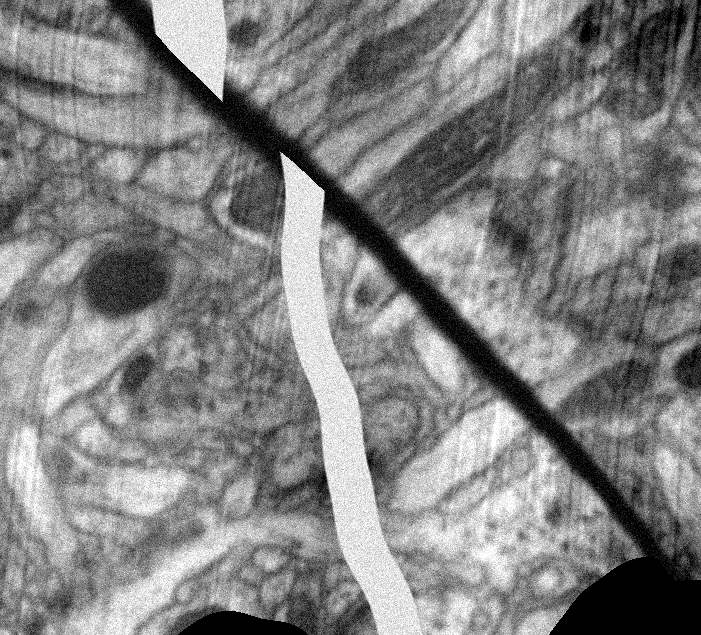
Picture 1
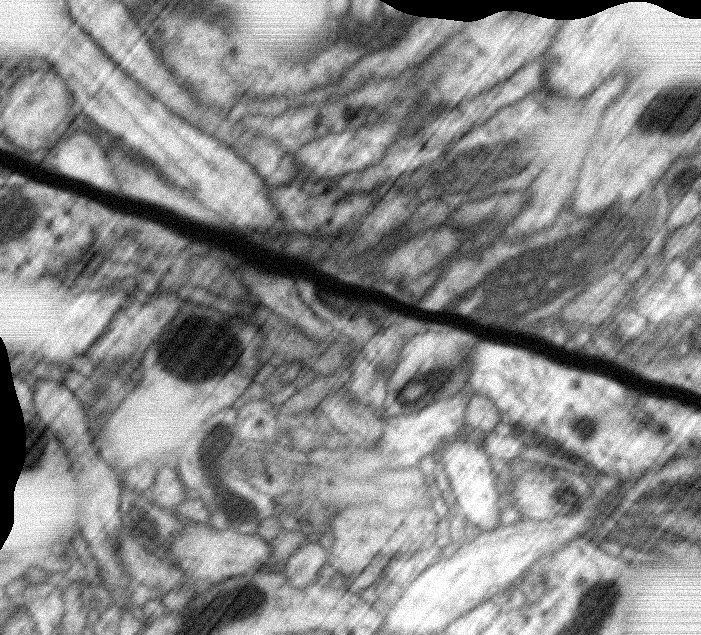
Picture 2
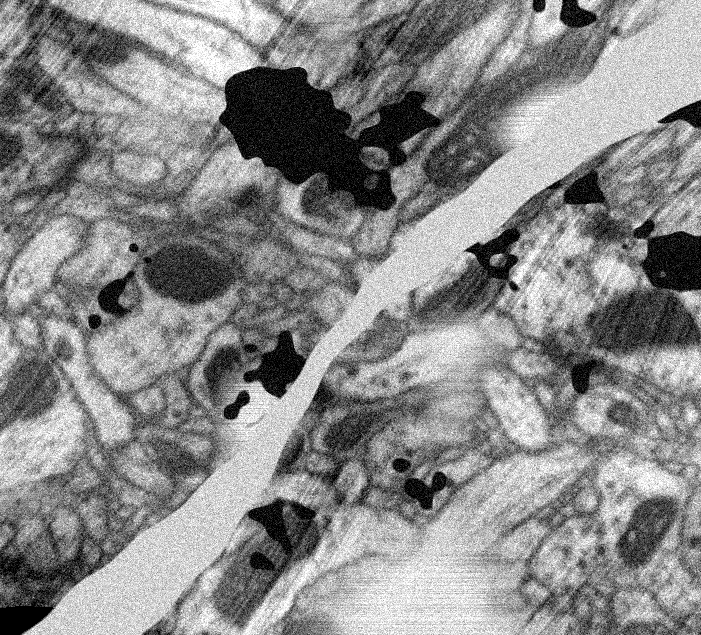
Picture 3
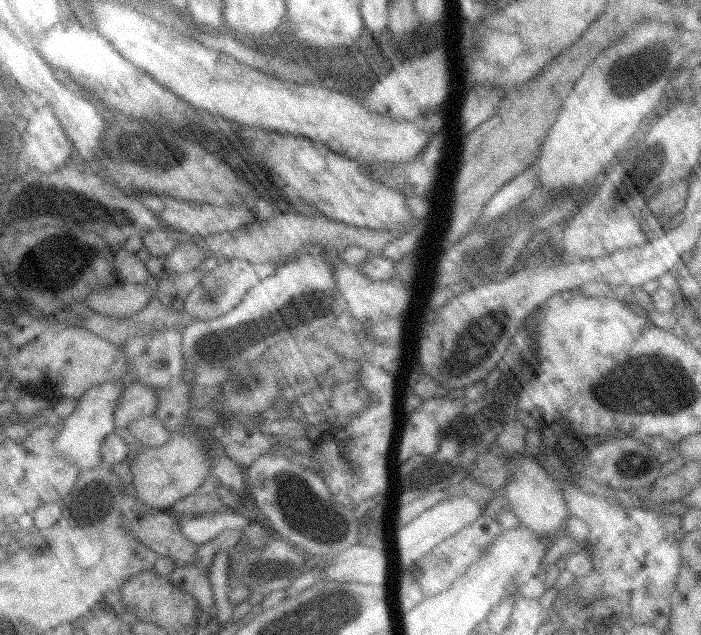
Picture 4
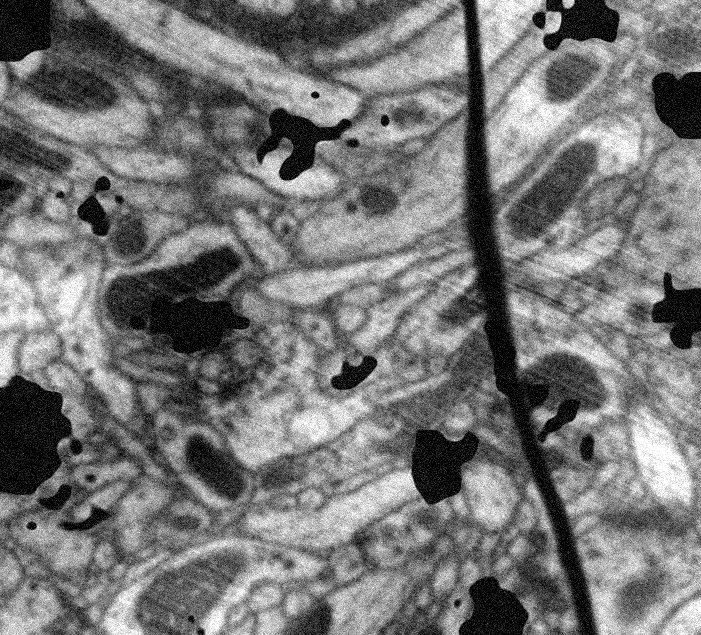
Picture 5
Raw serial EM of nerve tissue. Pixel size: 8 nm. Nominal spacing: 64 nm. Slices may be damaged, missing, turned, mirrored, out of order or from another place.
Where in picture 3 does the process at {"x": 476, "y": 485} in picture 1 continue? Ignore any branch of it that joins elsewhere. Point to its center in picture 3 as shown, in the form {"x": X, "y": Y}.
{"x": 516, "y": 547}

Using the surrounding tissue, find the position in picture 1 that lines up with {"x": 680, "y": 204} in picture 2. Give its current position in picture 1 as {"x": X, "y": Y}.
{"x": 590, "y": 53}

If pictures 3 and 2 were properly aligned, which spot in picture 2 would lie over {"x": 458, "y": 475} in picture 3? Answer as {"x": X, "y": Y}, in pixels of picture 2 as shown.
{"x": 416, "y": 564}

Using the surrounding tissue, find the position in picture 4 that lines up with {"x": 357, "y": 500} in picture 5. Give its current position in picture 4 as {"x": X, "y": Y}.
{"x": 408, "y": 530}

